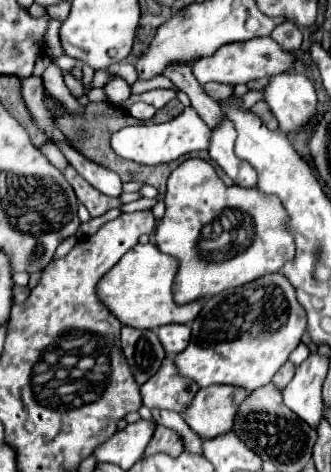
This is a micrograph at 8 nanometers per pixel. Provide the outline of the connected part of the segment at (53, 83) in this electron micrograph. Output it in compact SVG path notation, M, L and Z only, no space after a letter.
M51 64L51 66L43 72L43 86L45 86L47 92L51 92L51 94L57 96L59 100L63 100L69 110L73 110L73 112L81 112L81 110L83 110L83 106L71 96L69 88L67 88L65 82L63 82L63 74L61 74L61 70L59 70L55 64Z

